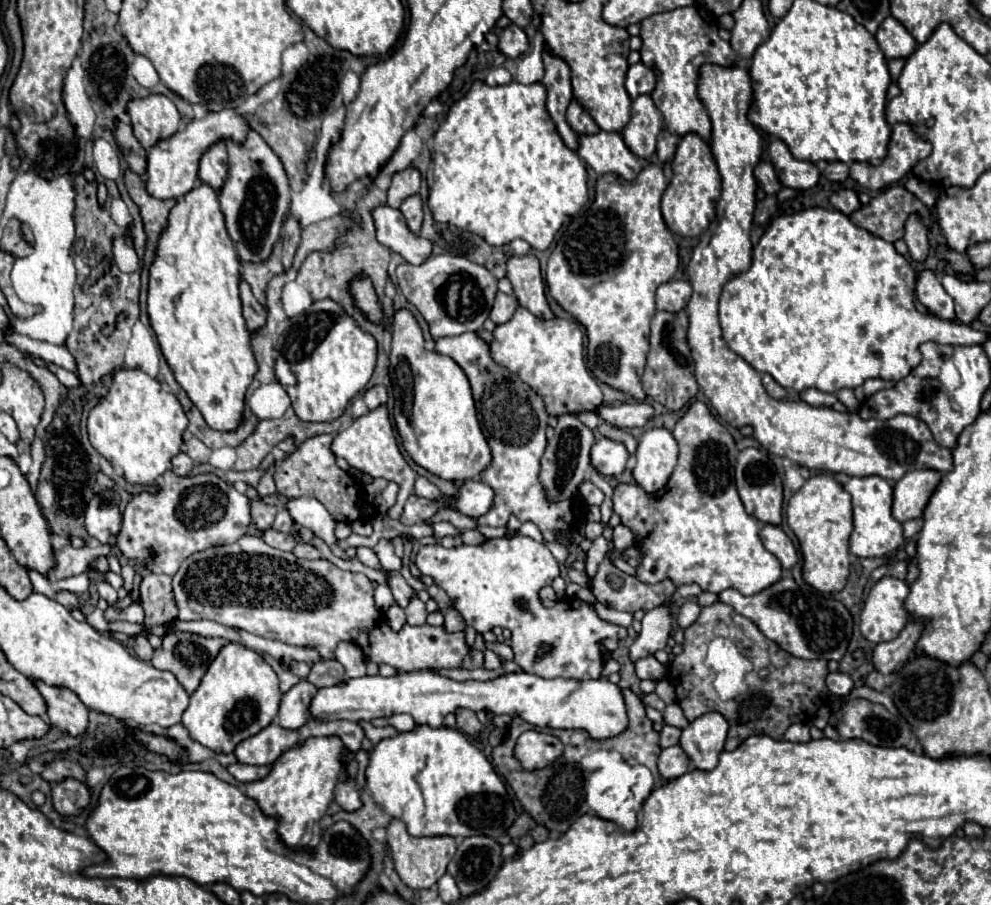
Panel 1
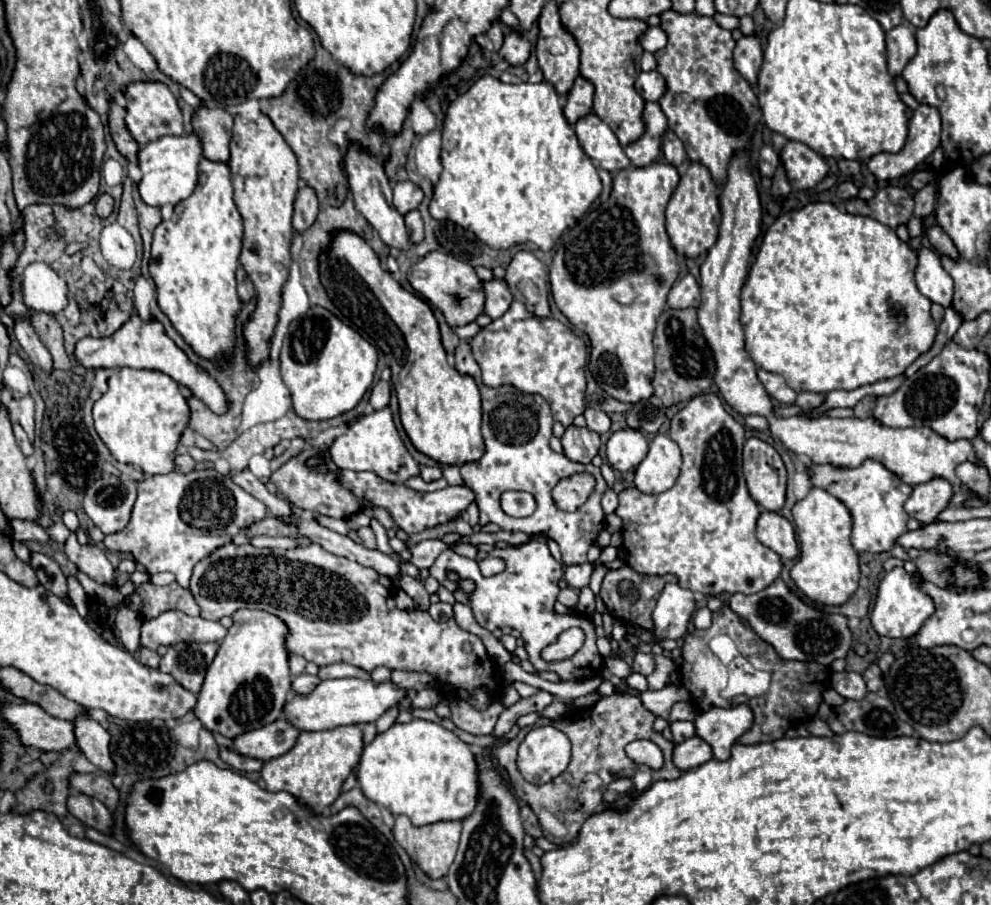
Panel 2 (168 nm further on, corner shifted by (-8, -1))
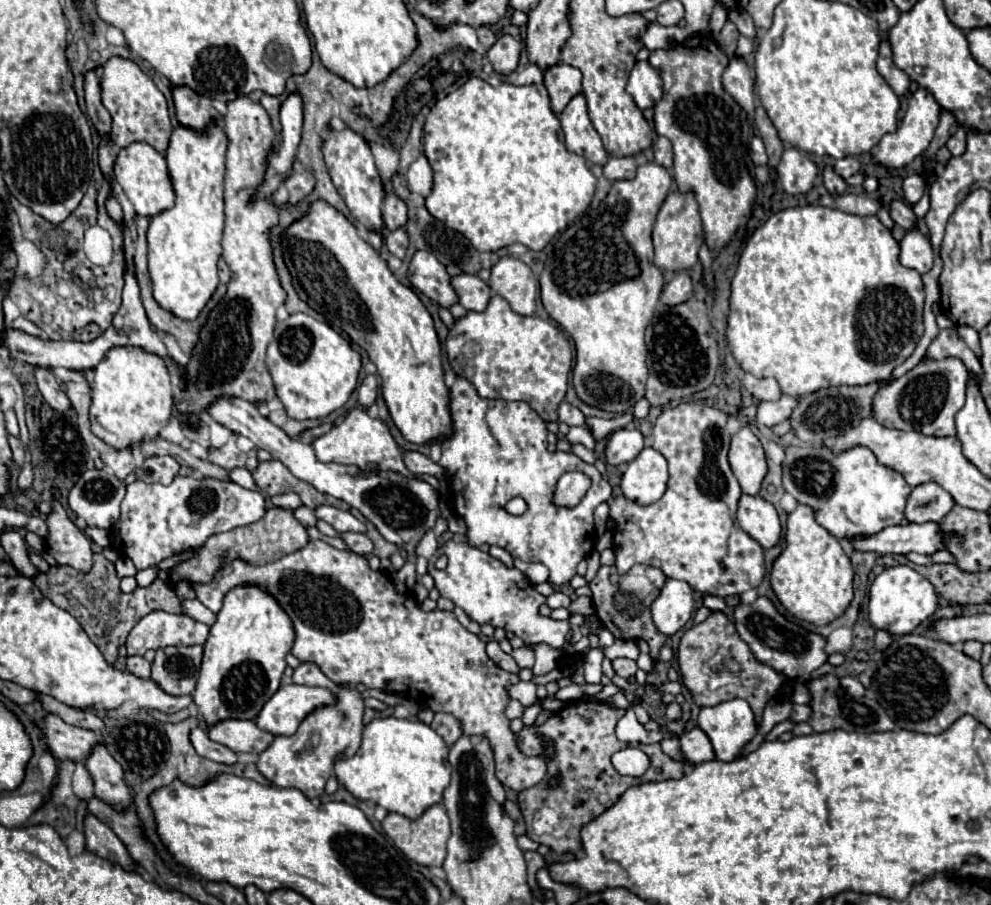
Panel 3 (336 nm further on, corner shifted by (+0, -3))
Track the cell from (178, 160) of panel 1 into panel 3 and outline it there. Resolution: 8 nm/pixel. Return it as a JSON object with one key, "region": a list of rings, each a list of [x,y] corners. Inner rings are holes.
{"region":[[[131,143],[129,147],[125,147],[119,153],[119,159],[113,167],[113,175],[115,175],[115,181],[125,189],[129,201],[133,203],[137,215],[141,215],[141,217],[149,217],[149,215],[155,217],[161,211],[171,209],[175,203],[173,181],[171,181],[169,169],[167,169],[165,155],[161,155],[147,143]]]}

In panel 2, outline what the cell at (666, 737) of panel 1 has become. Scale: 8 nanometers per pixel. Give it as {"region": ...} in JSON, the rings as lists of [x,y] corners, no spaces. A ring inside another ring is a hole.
{"region":[[[673,721],[671,731],[673,731],[675,743],[681,743],[681,741],[695,735],[695,723],[693,721]]]}

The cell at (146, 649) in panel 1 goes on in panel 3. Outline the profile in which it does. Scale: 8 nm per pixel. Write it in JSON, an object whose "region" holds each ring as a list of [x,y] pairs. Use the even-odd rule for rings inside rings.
{"region":[[[127,657],[127,671],[137,675],[137,677],[143,677],[147,679],[151,675],[151,663],[145,659],[145,657]]]}

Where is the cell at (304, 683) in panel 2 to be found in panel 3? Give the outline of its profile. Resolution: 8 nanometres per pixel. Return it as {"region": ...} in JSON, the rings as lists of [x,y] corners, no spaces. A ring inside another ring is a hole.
{"region":[[[301,663],[293,673],[293,683],[297,683],[297,685],[319,685],[319,687],[327,687],[331,691],[335,691],[339,687],[331,679],[327,679],[315,663]]]}

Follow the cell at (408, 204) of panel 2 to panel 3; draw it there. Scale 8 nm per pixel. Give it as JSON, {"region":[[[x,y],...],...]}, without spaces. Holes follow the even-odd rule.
{"region":[[[389,191],[385,195],[383,219],[385,219],[385,227],[389,231],[393,231],[397,227],[403,227],[407,223],[407,205],[393,191]]]}

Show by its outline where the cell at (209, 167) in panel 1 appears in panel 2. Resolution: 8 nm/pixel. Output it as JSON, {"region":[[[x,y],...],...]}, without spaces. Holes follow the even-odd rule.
{"region":[[[201,105],[195,109],[191,123],[193,123],[193,131],[201,139],[203,157],[207,157],[211,161],[227,163],[229,161],[233,117],[221,107]]]}

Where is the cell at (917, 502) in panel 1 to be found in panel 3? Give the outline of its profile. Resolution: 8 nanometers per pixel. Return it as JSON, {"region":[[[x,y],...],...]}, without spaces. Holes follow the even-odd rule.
{"region":[[[923,483],[917,485],[905,507],[905,517],[911,523],[927,523],[927,521],[941,521],[951,507],[955,505],[953,497],[937,483]]]}

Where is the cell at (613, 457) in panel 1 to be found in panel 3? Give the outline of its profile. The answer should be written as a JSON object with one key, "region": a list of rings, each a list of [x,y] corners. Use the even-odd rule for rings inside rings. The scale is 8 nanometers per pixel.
{"region":[[[623,427],[617,429],[607,437],[607,447],[605,447],[605,461],[613,467],[621,463],[633,461],[643,449],[643,435],[635,427]]]}

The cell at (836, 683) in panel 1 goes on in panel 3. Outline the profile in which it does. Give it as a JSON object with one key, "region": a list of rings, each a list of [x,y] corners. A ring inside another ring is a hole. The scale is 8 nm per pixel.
{"region":[[[841,677],[841,679],[839,679],[839,685],[841,685],[841,689],[843,689],[845,693],[849,693],[849,695],[855,697],[855,699],[859,699],[859,697],[865,695],[865,687],[859,683],[857,677]]]}

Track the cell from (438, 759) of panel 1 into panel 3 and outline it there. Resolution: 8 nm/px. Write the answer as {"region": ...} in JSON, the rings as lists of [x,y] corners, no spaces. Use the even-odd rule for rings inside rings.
{"region":[[[375,717],[363,731],[359,751],[351,759],[335,763],[335,775],[357,799],[417,819],[431,805],[443,801],[443,791],[451,781],[451,763],[447,755],[449,747],[429,725],[411,719]]]}

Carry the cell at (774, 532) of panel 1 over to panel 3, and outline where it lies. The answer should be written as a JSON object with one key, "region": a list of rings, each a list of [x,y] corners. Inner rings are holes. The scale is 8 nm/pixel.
{"region":[[[743,495],[737,509],[741,529],[751,535],[763,549],[771,549],[781,541],[781,521],[775,507],[759,495]]]}

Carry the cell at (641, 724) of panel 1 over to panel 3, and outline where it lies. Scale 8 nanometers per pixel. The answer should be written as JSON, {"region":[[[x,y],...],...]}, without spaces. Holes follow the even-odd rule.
{"region":[[[581,699],[575,703],[565,705],[559,713],[555,713],[547,723],[543,725],[529,725],[523,727],[517,737],[517,747],[527,756],[540,756],[547,761],[549,771],[545,779],[531,787],[517,793],[519,807],[523,811],[523,817],[529,825],[533,819],[533,813],[541,807],[551,807],[559,813],[559,827],[553,831],[553,835],[535,837],[537,843],[547,845],[549,849],[557,853],[575,851],[581,847],[579,841],[579,829],[583,823],[595,819],[603,809],[609,809],[627,787],[649,783],[649,781],[665,781],[665,779],[679,779],[683,777],[683,763],[671,759],[661,751],[659,745],[647,745],[647,755],[651,759],[651,767],[647,769],[647,775],[641,777],[623,777],[617,773],[617,769],[611,765],[611,755],[625,747],[623,741],[615,737],[615,725],[625,715],[625,709],[609,707],[601,701]],[[547,747],[553,747],[551,755],[547,757]],[[557,779],[557,785],[551,787],[551,781]],[[603,797],[603,799],[599,799]]]}

